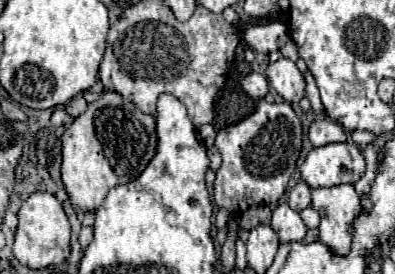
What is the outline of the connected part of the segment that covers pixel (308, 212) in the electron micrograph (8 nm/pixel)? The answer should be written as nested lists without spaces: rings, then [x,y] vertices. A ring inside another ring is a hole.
[[[311,206],[300,213],[301,218],[309,229],[317,228],[320,224],[320,215]]]

